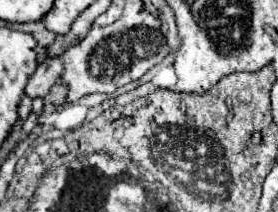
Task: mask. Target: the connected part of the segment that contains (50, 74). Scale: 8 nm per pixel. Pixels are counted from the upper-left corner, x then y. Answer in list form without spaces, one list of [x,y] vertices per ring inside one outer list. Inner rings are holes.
[[[59,56],[45,58],[45,60],[37,66],[35,74],[33,74],[33,76],[29,78],[29,82],[27,82],[27,88],[25,88],[27,96],[31,96],[31,98],[43,98],[43,96],[49,92],[49,88],[51,88],[55,82],[61,80],[63,70],[65,70],[65,64],[63,64],[63,60],[61,60]]]

